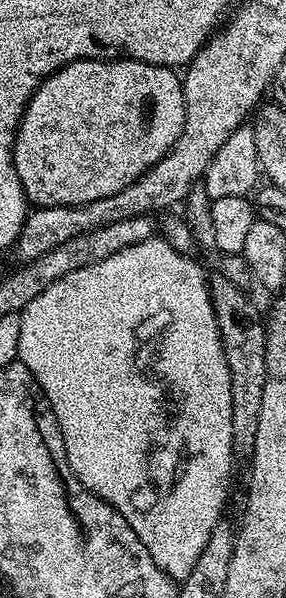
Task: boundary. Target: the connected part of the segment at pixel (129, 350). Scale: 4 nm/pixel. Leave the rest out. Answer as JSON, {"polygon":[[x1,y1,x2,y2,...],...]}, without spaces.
{"polygon":[[154,237,139,241,139,245,131,245,119,253,111,253,111,257,103,257,103,261,67,273,67,277,59,277,59,281,43,289,43,293,39,293,39,297,35,297,35,301,31,301,19,313,21,324,17,358,41,386,41,391,53,410,53,416,61,426,67,461,75,477,88,491,112,505,124,517,127,525,135,529,137,535,147,537,151,557,177,581,184,579,195,561,199,561,199,553,203,553,203,545,207,545,211,529,222,522,225,490,229,487,229,474,232,473,235,462,231,433,231,381,228,378,227,357,223,353,213,298,209,295,209,284,206,276,201,276,200,265,193,259,195,258,188,254,177,252,164,238]]}

